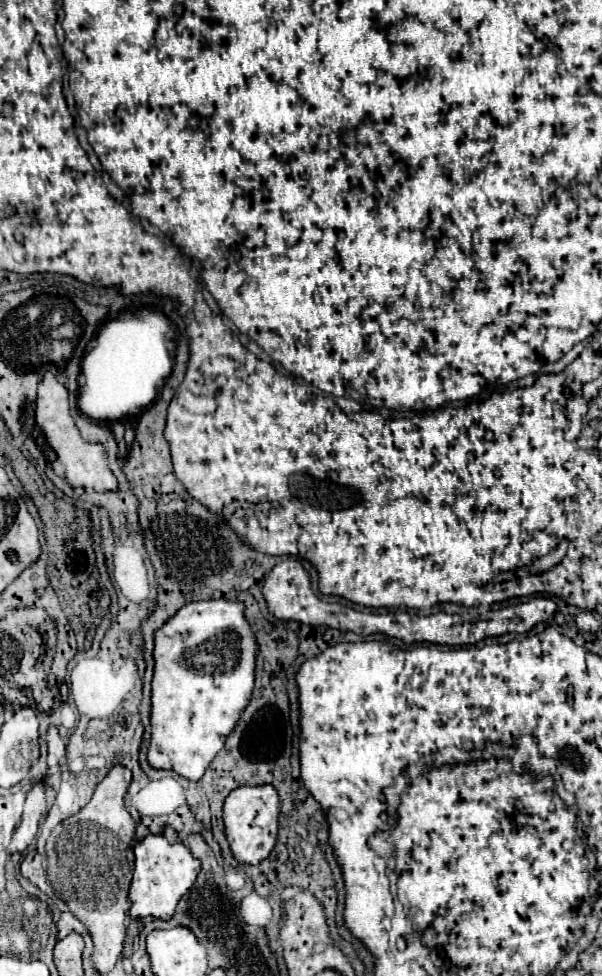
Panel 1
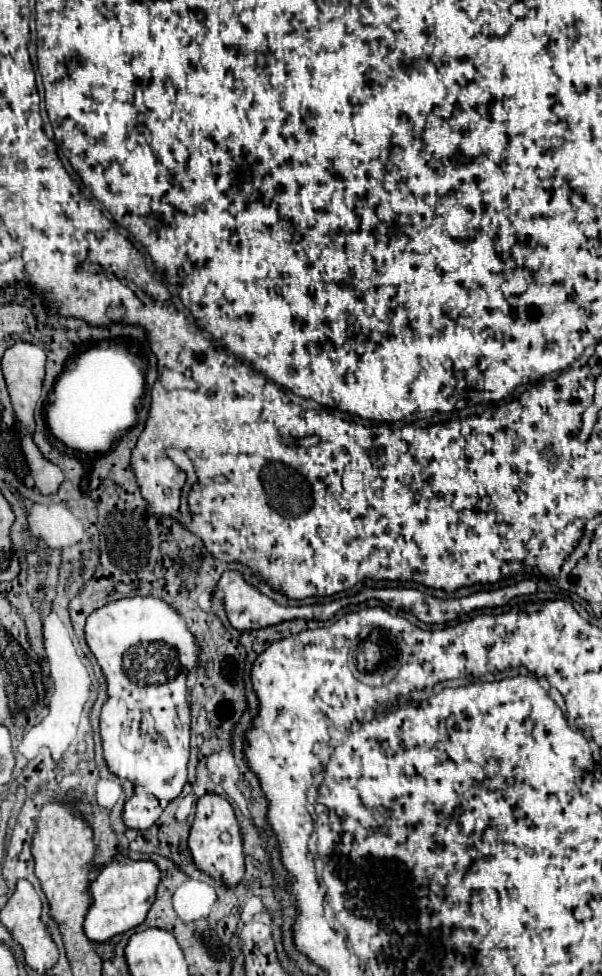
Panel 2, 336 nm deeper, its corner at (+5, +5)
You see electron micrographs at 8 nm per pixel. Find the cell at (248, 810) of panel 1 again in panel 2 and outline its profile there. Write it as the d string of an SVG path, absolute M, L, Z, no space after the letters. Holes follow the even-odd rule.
M205 794L197 800L197 812L193 820L193 828L189 834L189 850L193 854L193 862L199 870L209 874L215 880L221 880L227 886L235 886L241 882L245 874L245 852L243 852L243 836L239 828L239 820L233 812L229 800L221 794Z

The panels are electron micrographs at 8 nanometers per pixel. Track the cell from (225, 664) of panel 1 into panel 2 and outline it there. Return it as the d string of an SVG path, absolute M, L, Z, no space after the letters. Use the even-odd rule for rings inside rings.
M153 596L123 598L95 610L87 618L85 640L99 660L109 684L109 698L101 710L103 756L115 776L127 778L135 784L133 796L123 808L123 820L127 826L143 830L159 820L161 812L173 798L181 794L187 782L191 706L185 680L191 670L199 668L201 650L177 608Z

